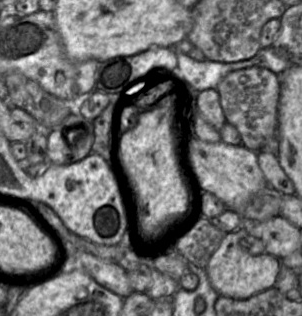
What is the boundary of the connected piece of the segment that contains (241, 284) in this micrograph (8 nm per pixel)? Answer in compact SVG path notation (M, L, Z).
M243 227L226 233L204 268L211 286L218 295L243 300L272 288L276 284L281 260L266 252L260 255L249 254L240 245L241 239L247 235L249 234Z

